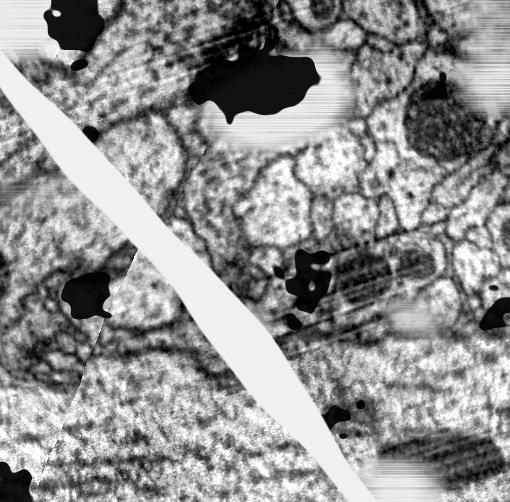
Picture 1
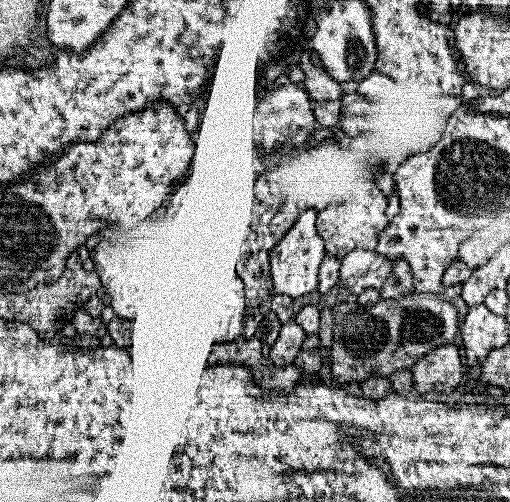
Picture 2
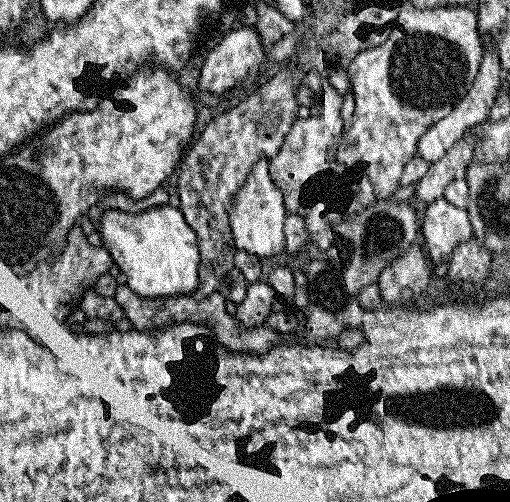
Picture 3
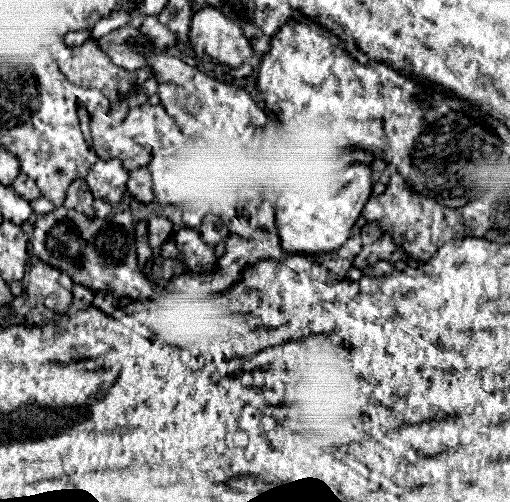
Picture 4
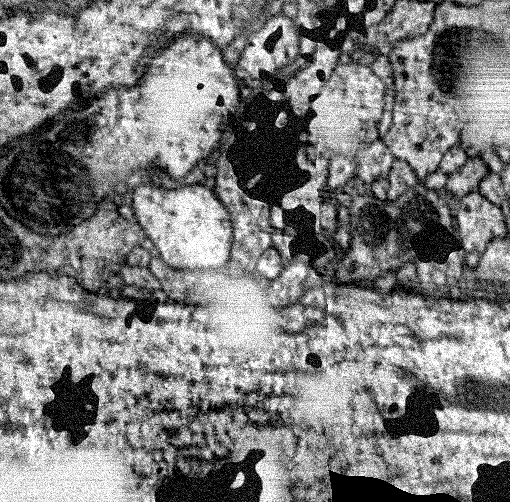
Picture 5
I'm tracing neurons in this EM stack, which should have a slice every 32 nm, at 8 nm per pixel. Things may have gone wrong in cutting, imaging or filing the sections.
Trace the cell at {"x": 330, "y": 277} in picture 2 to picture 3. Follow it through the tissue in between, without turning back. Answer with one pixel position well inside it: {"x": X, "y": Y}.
{"x": 296, "y": 235}

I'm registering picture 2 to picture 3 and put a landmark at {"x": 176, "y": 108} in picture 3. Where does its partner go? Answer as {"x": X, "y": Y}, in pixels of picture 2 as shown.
{"x": 179, "y": 142}

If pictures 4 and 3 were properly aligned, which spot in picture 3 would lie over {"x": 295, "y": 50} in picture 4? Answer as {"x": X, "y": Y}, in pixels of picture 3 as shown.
{"x": 155, "y": 88}

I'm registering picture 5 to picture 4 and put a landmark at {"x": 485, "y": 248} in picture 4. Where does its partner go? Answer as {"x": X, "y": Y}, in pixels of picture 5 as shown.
{"x": 27, "y": 282}

